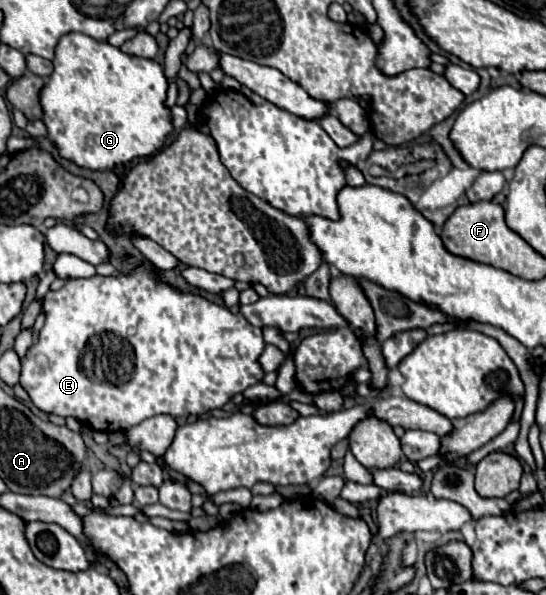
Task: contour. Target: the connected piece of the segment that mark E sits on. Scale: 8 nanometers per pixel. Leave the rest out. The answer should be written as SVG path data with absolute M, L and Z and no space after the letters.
M143 260L141 264L137 264L133 268L131 274L119 274L119 276L91 276L87 280L75 280L75 282L67 282L61 290L47 294L43 300L43 308L45 308L45 324L39 332L37 342L29 348L29 352L25 354L25 358L21 360L21 386L27 390L27 394L31 396L33 404L43 410L43 412L53 412L57 416L73 416L79 422L89 424L89 428L99 430L99 432L125 432L131 426L141 424L143 420L157 416L157 414L169 414L173 418L179 416L203 416L211 410L223 408L235 394L247 390L251 384L257 384L263 380L265 372L259 364L259 356L265 350L265 340L263 340L263 332L261 328L251 326L249 322L245 322L245 316L241 312L233 314L225 304L217 304L211 302L207 298L203 298L201 294L193 294L193 292L181 292L179 288L163 282L159 278L159 272L147 262Z

